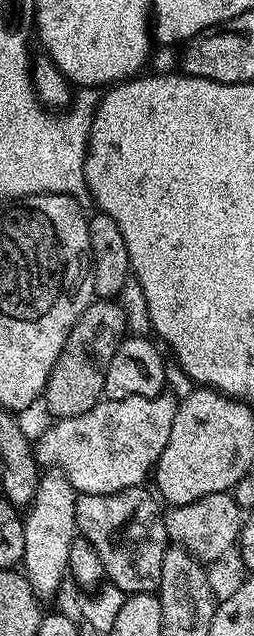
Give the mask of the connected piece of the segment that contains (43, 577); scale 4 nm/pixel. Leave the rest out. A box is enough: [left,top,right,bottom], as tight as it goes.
[21,472,78,600]

